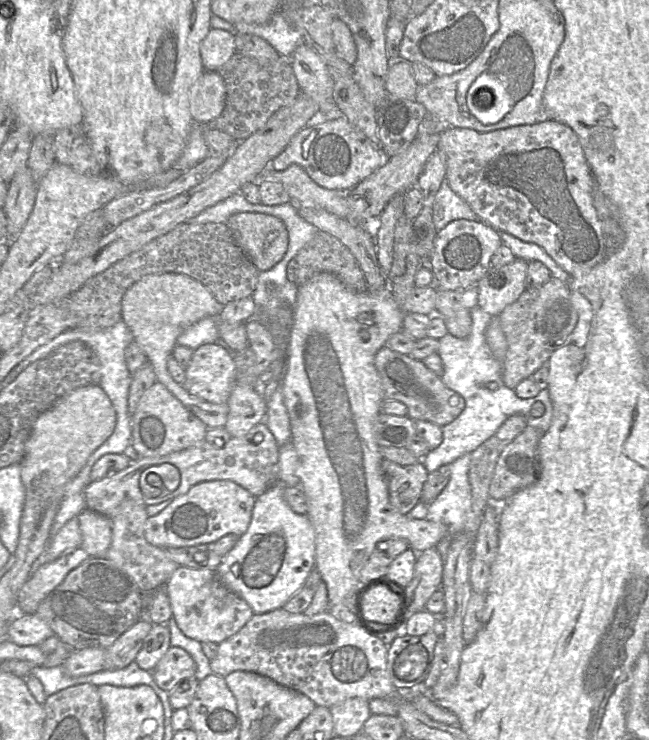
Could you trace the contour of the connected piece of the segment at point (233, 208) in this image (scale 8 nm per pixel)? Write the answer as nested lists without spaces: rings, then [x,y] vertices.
[[[241,192],[233,194],[227,199],[208,207],[197,216],[191,218],[188,224],[207,224],[207,223],[226,223],[228,218],[234,214],[241,212],[249,212],[254,207],[261,207],[261,204],[252,204],[248,202]]]

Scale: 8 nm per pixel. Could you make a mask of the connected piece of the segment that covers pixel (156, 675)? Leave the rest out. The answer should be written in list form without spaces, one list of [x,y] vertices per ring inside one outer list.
[[[171,646],[151,671],[154,681],[168,693],[182,680],[195,677],[197,664],[181,647]]]

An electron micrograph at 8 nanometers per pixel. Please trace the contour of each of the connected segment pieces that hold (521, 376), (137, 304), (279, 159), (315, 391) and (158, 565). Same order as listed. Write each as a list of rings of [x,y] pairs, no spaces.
[[[551,277],[538,288],[525,290],[517,301],[500,313],[499,319],[507,340],[503,382],[514,390],[520,382],[530,378],[540,367],[547,364],[552,353],[572,333],[578,315],[572,304],[568,285],[558,278]]]
[[[157,273],[145,275],[135,282],[125,292],[121,307],[122,319],[130,329],[133,341],[146,354],[156,374],[156,380],[165,385],[208,429],[224,427],[229,412],[228,403],[214,404],[190,394],[184,385],[171,377],[167,368],[168,358],[177,345],[179,335],[205,317],[217,317],[224,305],[203,284],[185,274]]]
[[[339,115],[299,130],[283,151],[271,161],[271,167],[283,171],[296,164],[303,168],[315,183],[325,189],[351,190],[384,162],[383,151],[355,128],[345,116]]]
[[[321,272],[314,275],[305,284],[298,287],[297,300],[293,310],[293,323],[290,329],[289,342],[286,349],[286,372],[283,381],[283,398],[287,408],[292,439],[291,442],[297,452],[297,475],[300,485],[305,493],[308,512],[307,516],[315,530],[316,565],[322,581],[327,585],[329,606],[336,605],[345,598],[353,597],[356,588],[360,583],[360,573],[368,561],[377,544],[389,538],[403,538],[409,547],[417,553],[437,546],[440,540],[446,535],[446,526],[430,519],[415,519],[407,514],[397,512],[389,500],[389,492],[382,473],[383,456],[380,453],[380,445],[377,443],[374,433],[374,424],[378,415],[382,412],[381,406],[384,402],[381,377],[375,367],[374,358],[376,353],[385,346],[386,341],[393,334],[402,331],[403,311],[398,307],[390,289],[390,283],[377,292],[354,293],[347,289],[343,283],[333,274]]]
[[[135,500],[124,501],[110,517],[112,541],[105,555],[119,569],[125,572],[143,593],[164,590],[165,584],[179,565],[167,556],[165,549],[149,543],[145,538],[148,519],[147,507]]]

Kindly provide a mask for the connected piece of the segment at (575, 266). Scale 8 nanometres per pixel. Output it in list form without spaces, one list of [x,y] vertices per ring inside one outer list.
[[[553,119],[491,132],[442,126],[437,151],[445,158],[449,187],[485,224],[537,244],[569,277],[587,273],[605,258],[604,234],[593,204],[594,177],[577,135],[564,123]]]

